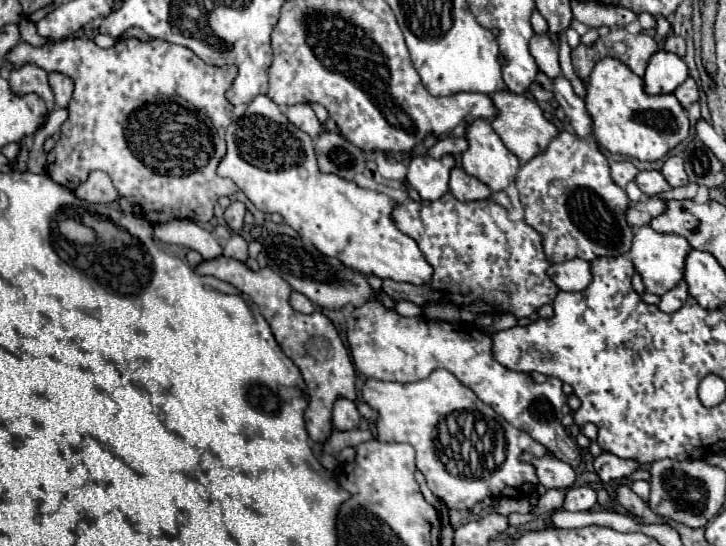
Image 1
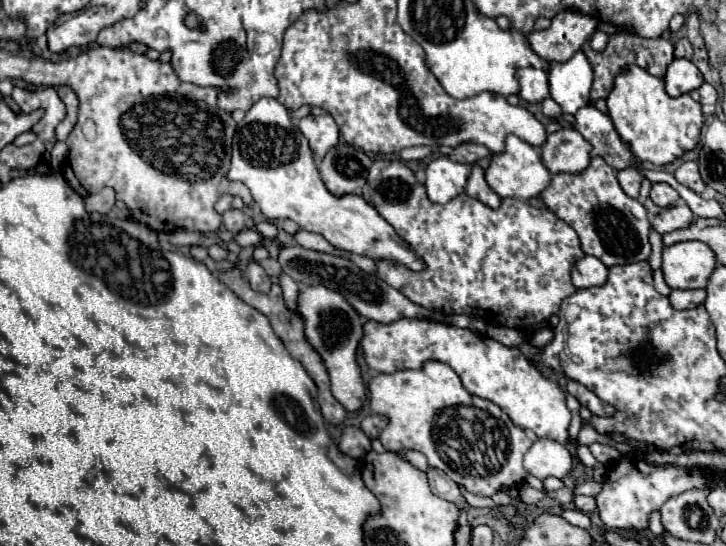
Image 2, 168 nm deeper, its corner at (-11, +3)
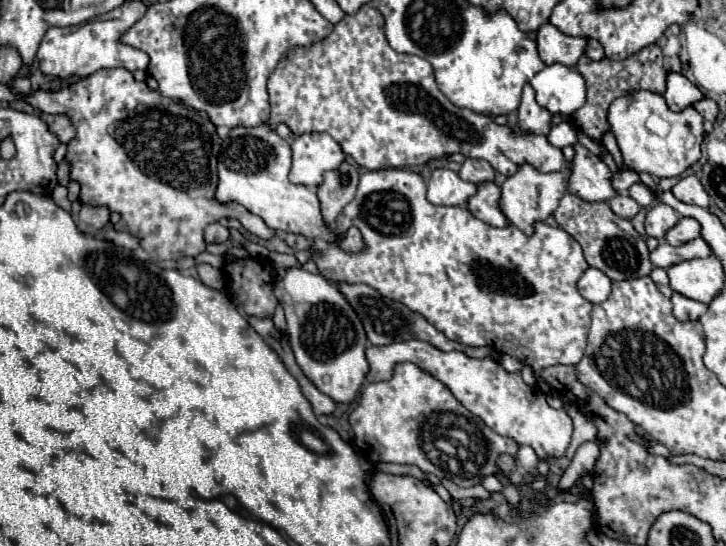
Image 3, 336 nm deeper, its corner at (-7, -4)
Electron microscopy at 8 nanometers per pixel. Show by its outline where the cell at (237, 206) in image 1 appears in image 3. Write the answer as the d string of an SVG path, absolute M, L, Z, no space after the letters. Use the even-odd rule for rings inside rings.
M218 222L204 228L204 240L206 240L206 244L222 244L222 242L226 242L228 238L230 238L228 228L224 228L224 226L218 224Z

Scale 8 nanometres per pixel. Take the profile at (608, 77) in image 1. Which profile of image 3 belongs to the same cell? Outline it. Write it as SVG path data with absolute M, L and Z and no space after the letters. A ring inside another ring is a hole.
M634 92L632 96L622 96L620 100L612 102L612 108L608 110L608 122L610 130L614 130L614 136L618 140L624 164L630 170L646 172L656 178L670 178L680 176L686 168L700 160L700 144L704 140L704 118L692 106L682 112L672 112L660 94ZM650 116L658 116L670 124L664 136L654 134L646 126Z

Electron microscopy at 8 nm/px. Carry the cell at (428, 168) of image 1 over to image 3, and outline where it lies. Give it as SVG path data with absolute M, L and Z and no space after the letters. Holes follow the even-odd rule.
M438 168L428 180L428 200L442 206L462 206L476 194L476 184L462 180L448 168Z

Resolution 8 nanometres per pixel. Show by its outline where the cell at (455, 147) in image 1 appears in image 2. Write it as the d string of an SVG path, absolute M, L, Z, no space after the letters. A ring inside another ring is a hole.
M462 143L458 147L452 149L452 153L448 155L452 161L464 161L464 163L476 163L482 157L488 157L490 151L484 145L476 145L476 143Z

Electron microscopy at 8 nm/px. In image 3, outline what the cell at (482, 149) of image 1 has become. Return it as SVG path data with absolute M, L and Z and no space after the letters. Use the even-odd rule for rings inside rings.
M524 164L524 168L518 168L516 176L506 178L506 182L502 184L500 208L506 214L506 218L510 220L510 224L520 228L526 236L532 236L534 234L534 224L536 222L544 222L558 208L560 198L568 190L568 178L570 178L568 170L542 174L542 172L536 172L536 168Z

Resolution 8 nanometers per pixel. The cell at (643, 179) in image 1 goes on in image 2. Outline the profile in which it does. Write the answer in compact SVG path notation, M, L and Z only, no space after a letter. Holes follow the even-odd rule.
M652 183L652 191L650 191L650 197L656 205L660 207L668 207L668 205L674 205L676 199L678 199L678 191L668 185L668 183Z

